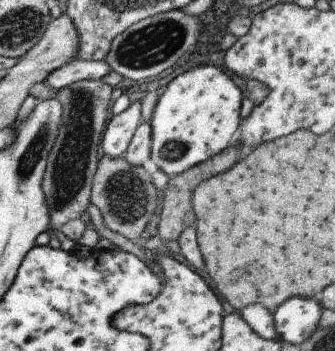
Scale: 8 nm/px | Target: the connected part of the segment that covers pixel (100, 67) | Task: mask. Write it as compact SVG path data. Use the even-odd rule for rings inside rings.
M72 61L51 70L43 82L52 90L60 90L70 83L82 79L100 79L109 72L109 66L102 61Z

